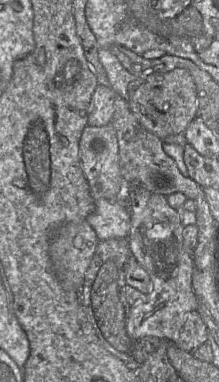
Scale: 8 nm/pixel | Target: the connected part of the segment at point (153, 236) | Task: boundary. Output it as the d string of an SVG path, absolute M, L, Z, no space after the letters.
M152 194L146 206L129 206L129 209L129 249L131 255L149 274L152 291L147 295L147 302L130 307L127 333L134 340L153 336L175 343L180 336L186 314L197 311L198 308L198 300L192 289L194 263L192 256L183 246L184 226L180 213L168 204L167 197L161 194Z

